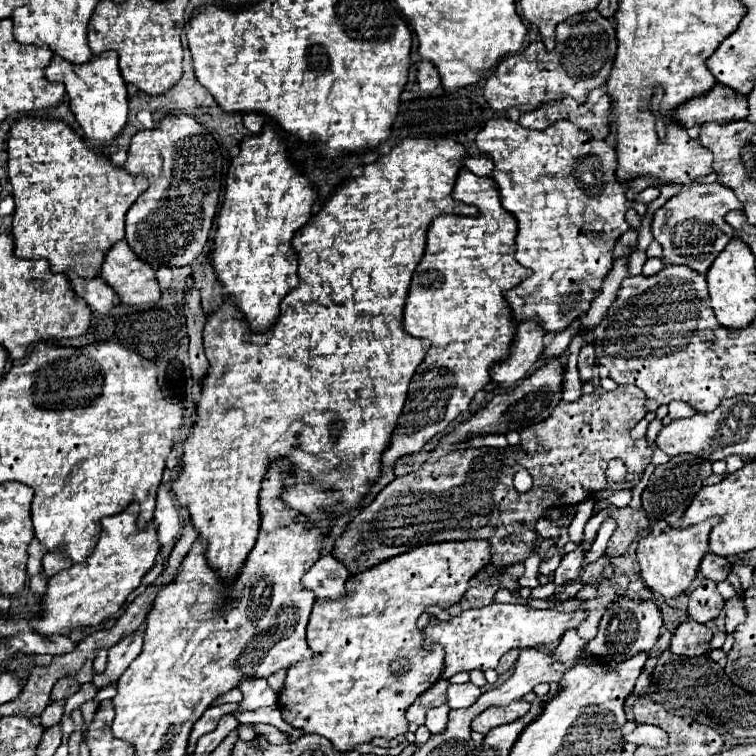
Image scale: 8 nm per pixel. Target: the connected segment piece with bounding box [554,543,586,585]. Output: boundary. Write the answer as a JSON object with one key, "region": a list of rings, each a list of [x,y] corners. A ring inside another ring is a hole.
{"region":[[[580,543],[572,553],[566,553],[560,561],[560,567],[554,573],[554,583],[564,585],[564,583],[570,583],[570,581],[578,581],[584,557],[586,557],[584,543]]]}

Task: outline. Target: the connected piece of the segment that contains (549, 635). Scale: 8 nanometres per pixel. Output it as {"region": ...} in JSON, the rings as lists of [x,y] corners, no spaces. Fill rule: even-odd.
{"region":[[[490,603],[480,609],[466,609],[460,615],[450,617],[448,621],[440,621],[438,617],[430,617],[430,625],[424,629],[426,647],[430,643],[440,643],[446,651],[442,679],[450,679],[458,671],[472,669],[494,669],[500,657],[508,649],[530,649],[530,647],[548,647],[560,641],[562,633],[568,629],[576,629],[586,619],[586,611],[556,611],[556,609],[532,609],[528,605],[512,605],[512,603]]]}

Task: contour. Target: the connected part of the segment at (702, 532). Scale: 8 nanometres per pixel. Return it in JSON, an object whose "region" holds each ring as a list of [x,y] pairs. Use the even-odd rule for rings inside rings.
{"region":[[[710,517],[702,523],[690,525],[690,527],[668,527],[666,531],[654,535],[648,533],[638,541],[638,563],[640,563],[640,575],[654,593],[660,593],[664,597],[678,597],[696,577],[700,559],[708,553],[708,535],[714,525],[720,523],[720,517]]]}

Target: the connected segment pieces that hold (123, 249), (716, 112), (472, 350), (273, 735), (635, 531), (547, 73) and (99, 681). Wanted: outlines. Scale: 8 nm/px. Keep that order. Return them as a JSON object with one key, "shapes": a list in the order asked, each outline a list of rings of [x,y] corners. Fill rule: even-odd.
{"shapes":[[[[118,241],[104,259],[102,279],[118,293],[120,301],[130,307],[142,307],[160,299],[154,269],[138,261],[126,241]]],[[[716,83],[713,90],[706,95],[688,99],[678,111],[676,117],[686,127],[710,123],[710,121],[736,121],[746,119],[748,115],[748,103],[744,95],[738,95],[733,89],[720,83]]],[[[468,169],[460,171],[452,197],[478,207],[478,217],[440,215],[430,223],[422,261],[418,263],[406,307],[404,331],[412,337],[426,337],[432,349],[418,365],[410,381],[408,399],[382,465],[394,465],[398,457],[420,451],[450,421],[468,409],[476,391],[490,383],[492,365],[510,355],[516,321],[504,293],[516,287],[528,273],[516,259],[514,215],[502,209],[498,189],[490,177],[478,177]]],[[[253,724],[257,735],[264,735],[271,744],[282,745],[289,742],[289,737],[286,733],[281,732],[276,727],[269,724]]],[[[632,507],[614,509],[610,515],[616,517],[618,527],[616,527],[614,535],[608,541],[606,557],[616,557],[616,555],[624,555],[628,545],[632,541],[640,539],[646,533],[646,529],[648,529],[648,517],[646,517],[644,511],[636,511]]],[[[598,11],[578,13],[556,27],[554,51],[548,51],[542,41],[534,41],[522,53],[503,58],[484,87],[484,97],[496,111],[506,111],[510,107],[532,111],[540,103],[560,99],[562,95],[570,95],[578,103],[584,103],[588,91],[600,87],[608,79],[614,55],[614,23],[602,17]]],[[[142,629],[136,631],[134,635],[128,635],[126,639],[118,641],[114,647],[108,649],[106,669],[102,673],[94,673],[92,685],[102,689],[102,687],[118,681],[118,677],[126,671],[128,663],[132,663],[140,651],[142,651]]]]}

